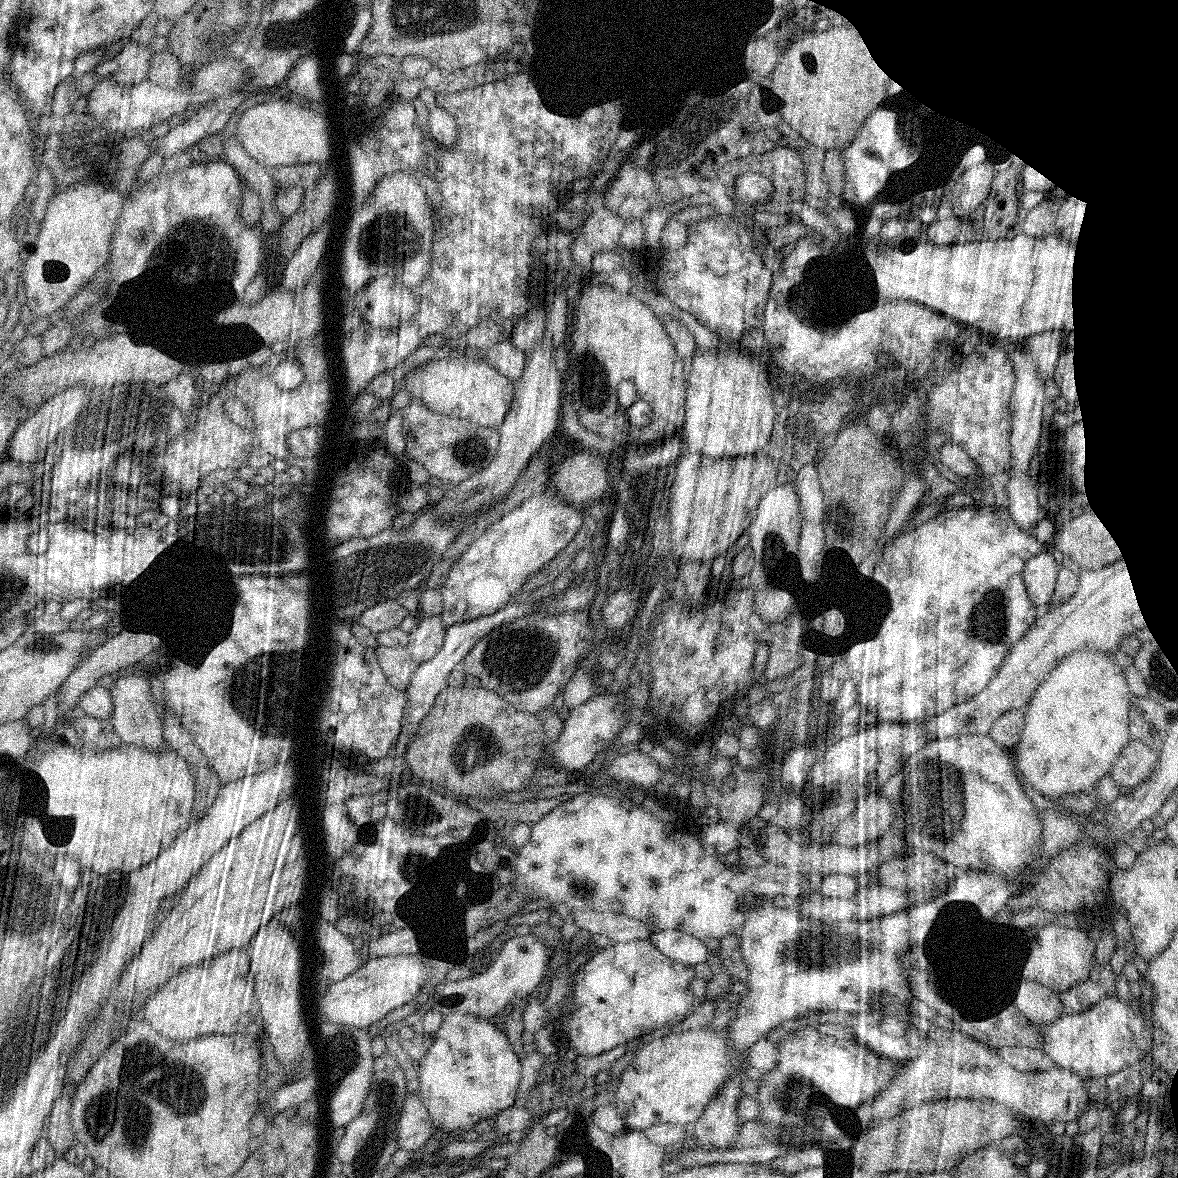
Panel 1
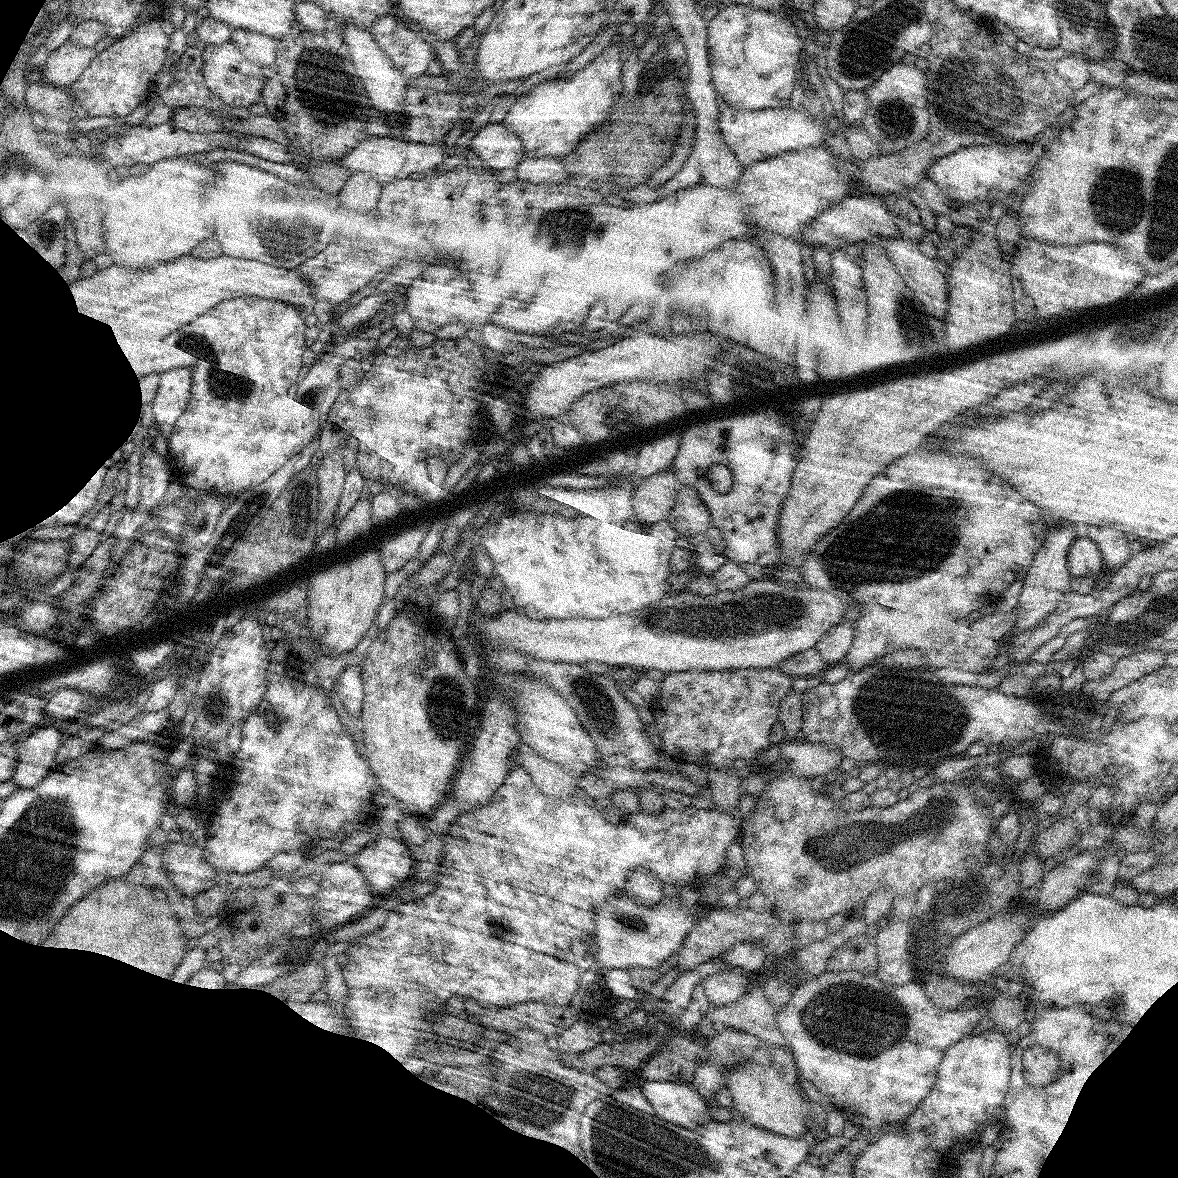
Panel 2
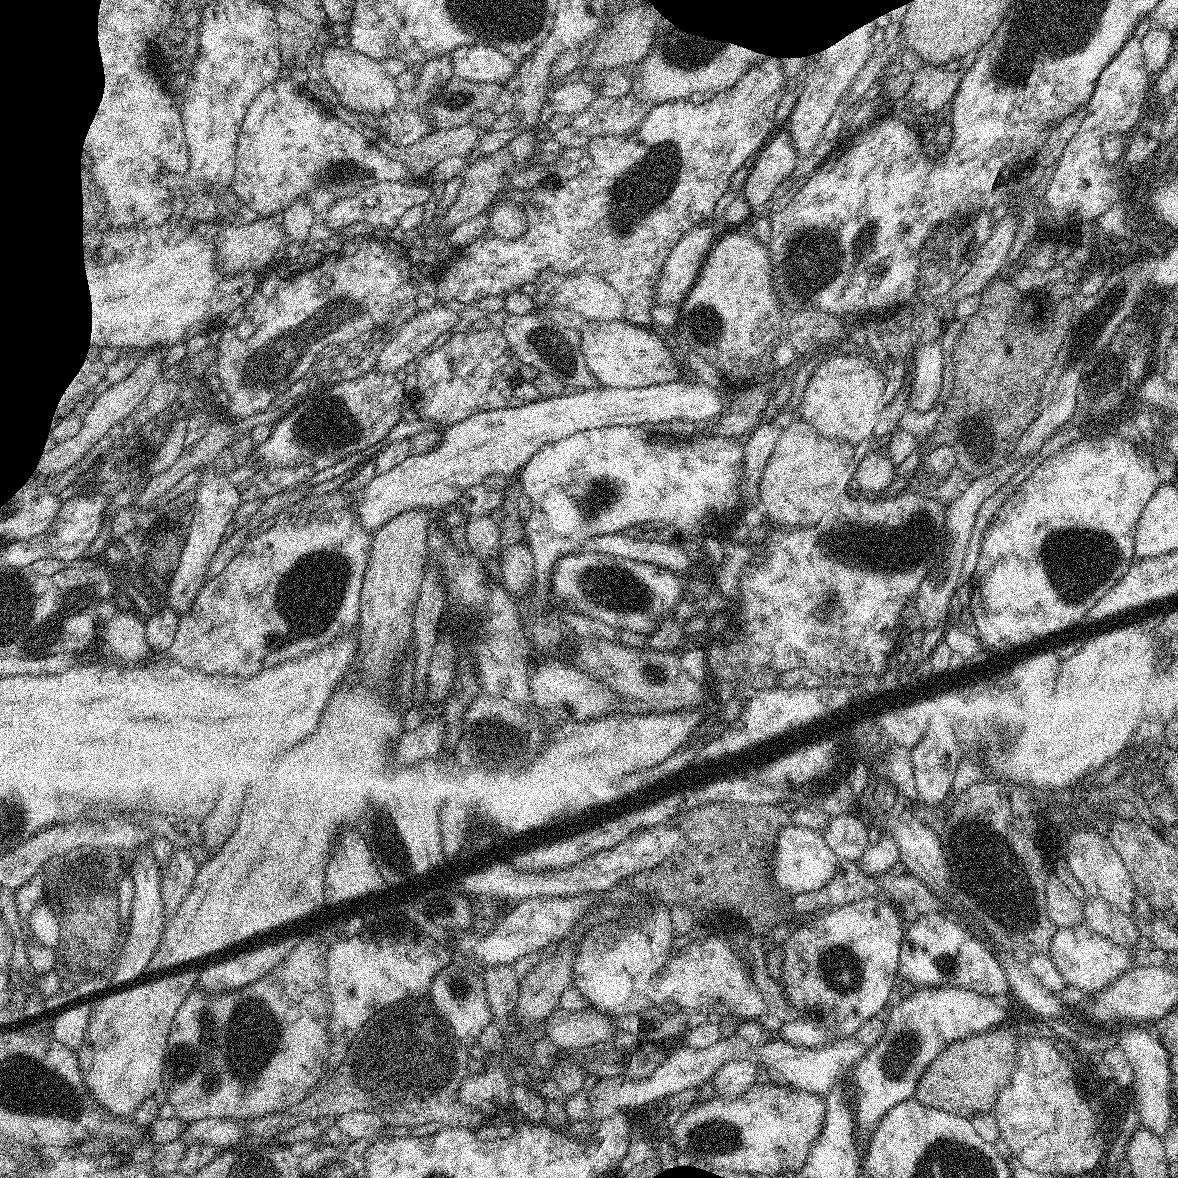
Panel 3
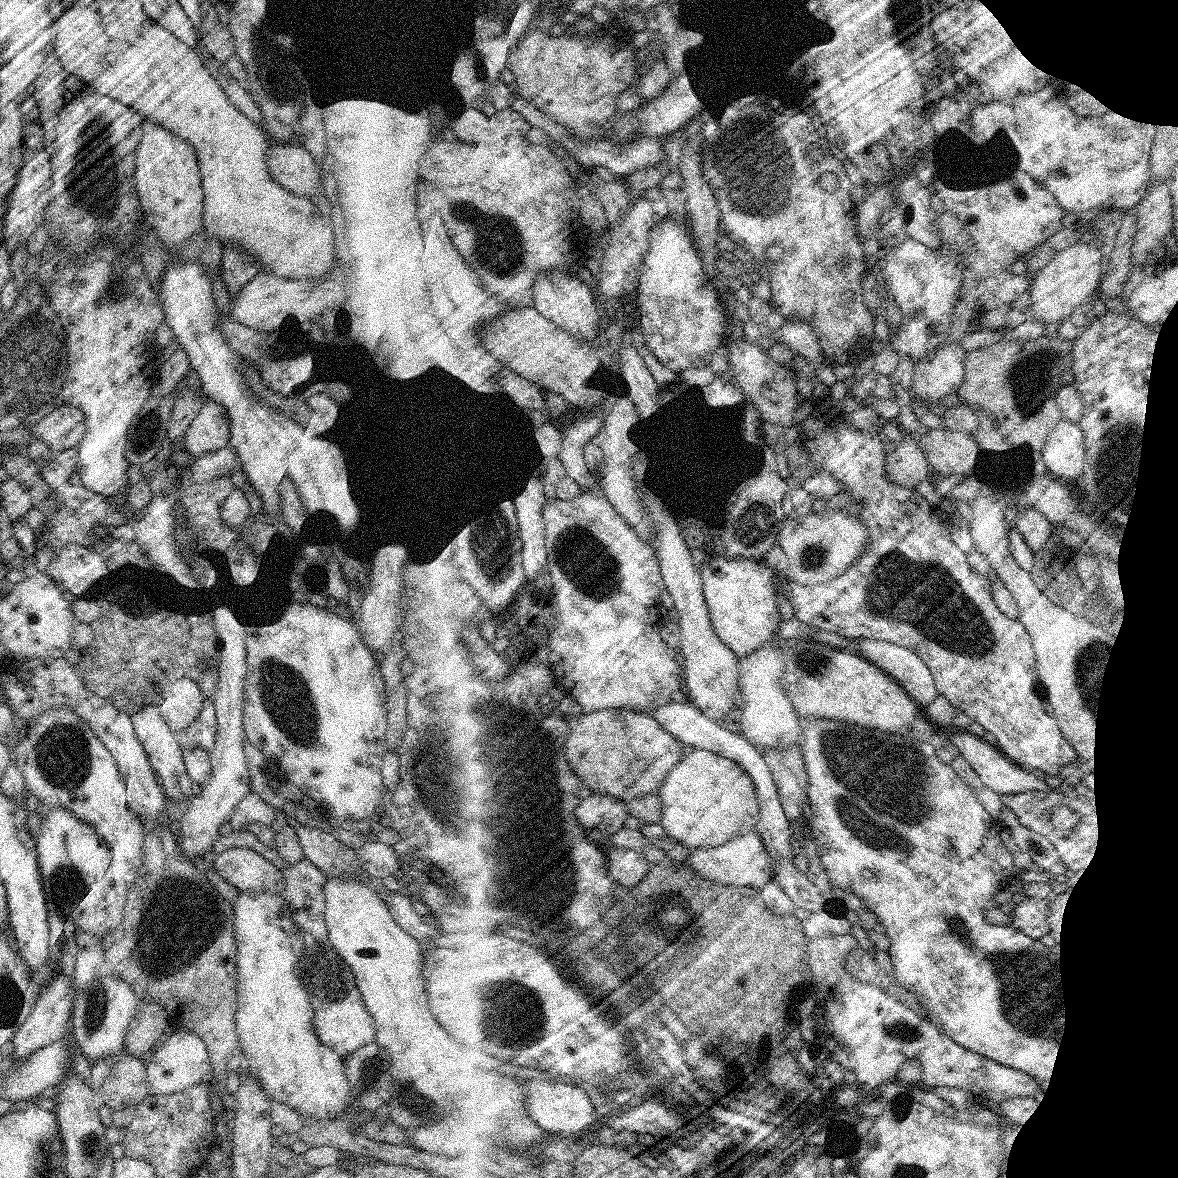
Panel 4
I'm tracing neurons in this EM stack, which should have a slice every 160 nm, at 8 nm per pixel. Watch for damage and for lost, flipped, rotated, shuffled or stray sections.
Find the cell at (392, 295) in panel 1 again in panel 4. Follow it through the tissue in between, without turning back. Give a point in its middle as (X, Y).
(905, 466)

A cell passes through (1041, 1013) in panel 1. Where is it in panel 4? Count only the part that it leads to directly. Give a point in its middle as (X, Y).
(125, 1085)

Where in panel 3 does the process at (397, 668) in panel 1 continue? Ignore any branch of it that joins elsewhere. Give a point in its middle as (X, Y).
(482, 534)

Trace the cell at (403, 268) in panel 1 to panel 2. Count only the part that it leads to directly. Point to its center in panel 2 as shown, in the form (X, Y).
(628, 932)

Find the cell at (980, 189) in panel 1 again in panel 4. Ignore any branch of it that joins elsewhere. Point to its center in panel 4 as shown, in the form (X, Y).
(1025, 1110)

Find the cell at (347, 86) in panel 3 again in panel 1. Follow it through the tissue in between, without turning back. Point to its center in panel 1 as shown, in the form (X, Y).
(279, 133)

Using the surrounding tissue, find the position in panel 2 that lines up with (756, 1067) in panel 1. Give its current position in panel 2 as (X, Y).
(494, 16)

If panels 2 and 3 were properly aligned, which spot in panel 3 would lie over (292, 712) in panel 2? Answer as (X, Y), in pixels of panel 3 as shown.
(866, 274)

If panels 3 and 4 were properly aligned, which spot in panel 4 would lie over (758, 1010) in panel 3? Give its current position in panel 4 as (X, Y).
(12, 671)

